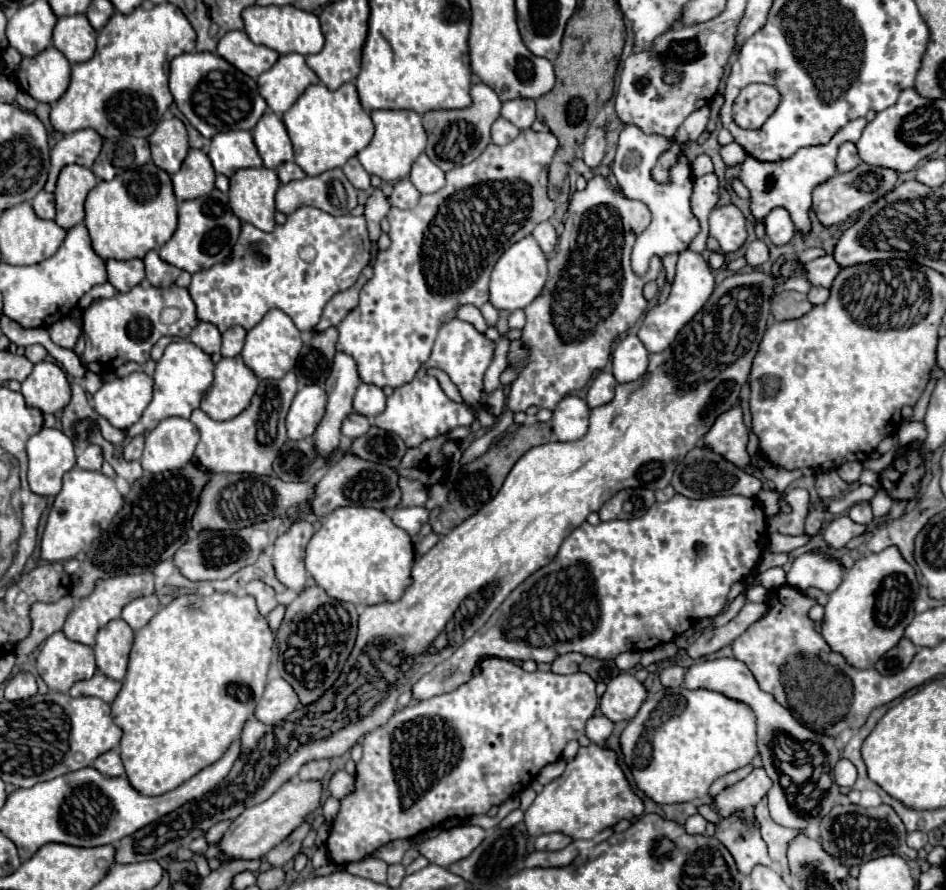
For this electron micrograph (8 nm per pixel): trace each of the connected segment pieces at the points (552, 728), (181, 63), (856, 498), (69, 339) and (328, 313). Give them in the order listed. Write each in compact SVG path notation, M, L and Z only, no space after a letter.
M484 657L478 663L478 667L480 669L472 675L472 679L462 683L458 689L454 689L450 693L444 693L444 695L438 695L438 697L430 697L426 701L414 701L414 705L406 705L406 707L398 709L386 725L370 731L364 737L364 741L362 741L364 755L356 763L356 771L358 771L356 773L356 791L340 801L342 803L340 813L336 815L336 819L332 823L332 829L330 829L328 853L332 857L332 863L348 865L352 861L360 861L360 859L372 855L376 849L380 849L382 845L386 845L386 843L390 843L394 839L408 839L408 837L420 835L422 831L434 829L436 825L440 825L444 821L450 821L454 817L456 819L466 819L466 817L472 817L472 815L488 813L490 807L504 803L508 797L516 795L520 789L530 785L530 781L540 773L542 767L546 767L548 763L558 761L562 757L564 745L570 739L578 739L578 737L584 735L584 725L592 717L594 709L598 707L598 695L594 691L596 683L594 683L594 679L590 675L586 675L582 671L570 673L570 675L554 675L552 671L528 673L520 665L516 665L516 663L508 661L508 659L500 659L500 657Z
M210 51L174 57L170 63L170 91L178 109L204 137L214 137L216 133L232 129L252 129L266 111L266 101L258 93L256 81Z
M854 485L854 489L850 489L842 499L832 499L830 505L828 505L828 511L834 513L834 515L840 515L844 511L848 511L852 505L856 503L864 503L864 501L870 501L874 495L876 495L876 487L870 487L870 485Z
M60 319L56 321L54 325L48 327L48 333L50 333L50 339L60 345L60 347L66 347L66 349L74 349L78 337L80 337L80 327L70 321L70 319Z
M366 267L366 269L360 273L358 281L356 281L350 289L346 289L346 291L342 291L342 293L336 293L336 295L328 301L328 305L326 305L326 309L324 309L318 325L312 329L312 333L322 333L322 331L326 331L328 327L338 327L338 323L358 305L358 293L360 293L360 289L364 287L364 283L366 283L370 277L372 277L372 267Z

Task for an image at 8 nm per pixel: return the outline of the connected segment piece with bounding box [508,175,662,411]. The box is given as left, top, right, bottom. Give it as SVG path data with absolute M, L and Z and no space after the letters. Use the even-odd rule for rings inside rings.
M594 175L586 189L574 191L568 203L568 219L564 233L560 235L556 255L548 261L548 281L542 293L524 309L526 325L522 329L522 339L530 347L528 365L520 373L520 377L510 385L508 409L510 411L526 411L530 405L554 409L558 401L572 391L588 385L592 375L606 367L610 361L612 343L618 335L626 333L648 307L644 299L644 285L654 281L662 271L662 259L656 257L650 263L650 269L644 277L634 275L630 267L630 253L636 237L648 227L650 211L640 201L624 199L608 181L608 177Z

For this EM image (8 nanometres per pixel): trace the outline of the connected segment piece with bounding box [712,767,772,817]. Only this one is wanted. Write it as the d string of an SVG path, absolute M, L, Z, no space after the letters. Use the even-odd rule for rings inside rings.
M754 767L746 779L724 789L716 799L712 799L712 805L720 817L728 817L732 811L758 805L758 801L768 793L770 785L772 781L764 767Z

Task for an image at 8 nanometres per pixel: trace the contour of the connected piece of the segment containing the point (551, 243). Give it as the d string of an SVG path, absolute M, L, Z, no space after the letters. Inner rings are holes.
M544 221L544 223L536 225L536 229L534 229L532 235L536 237L536 241L538 241L538 245L540 245L540 249L542 249L544 253L554 251L558 237L556 237L556 231L554 231L554 227L552 227L550 221Z

